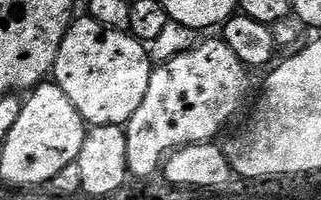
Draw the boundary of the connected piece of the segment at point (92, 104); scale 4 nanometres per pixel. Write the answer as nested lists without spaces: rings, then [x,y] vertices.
[[[75,18],[71,22],[64,41],[60,41],[60,53],[56,53],[53,82],[76,105],[82,122],[90,127],[116,125],[125,128],[127,121],[140,109],[144,93],[148,93],[148,81],[152,70],[152,55],[147,44],[134,38],[129,31],[104,29],[95,19]]]

